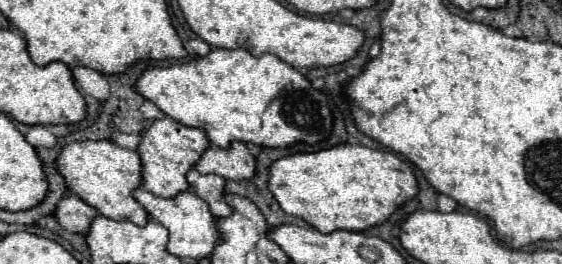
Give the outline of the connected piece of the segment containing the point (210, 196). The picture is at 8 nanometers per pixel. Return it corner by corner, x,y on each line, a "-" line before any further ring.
190,169
186,175
190,189
208,203
212,215
228,217
232,207
224,201
224,179
218,175
200,175
196,169

